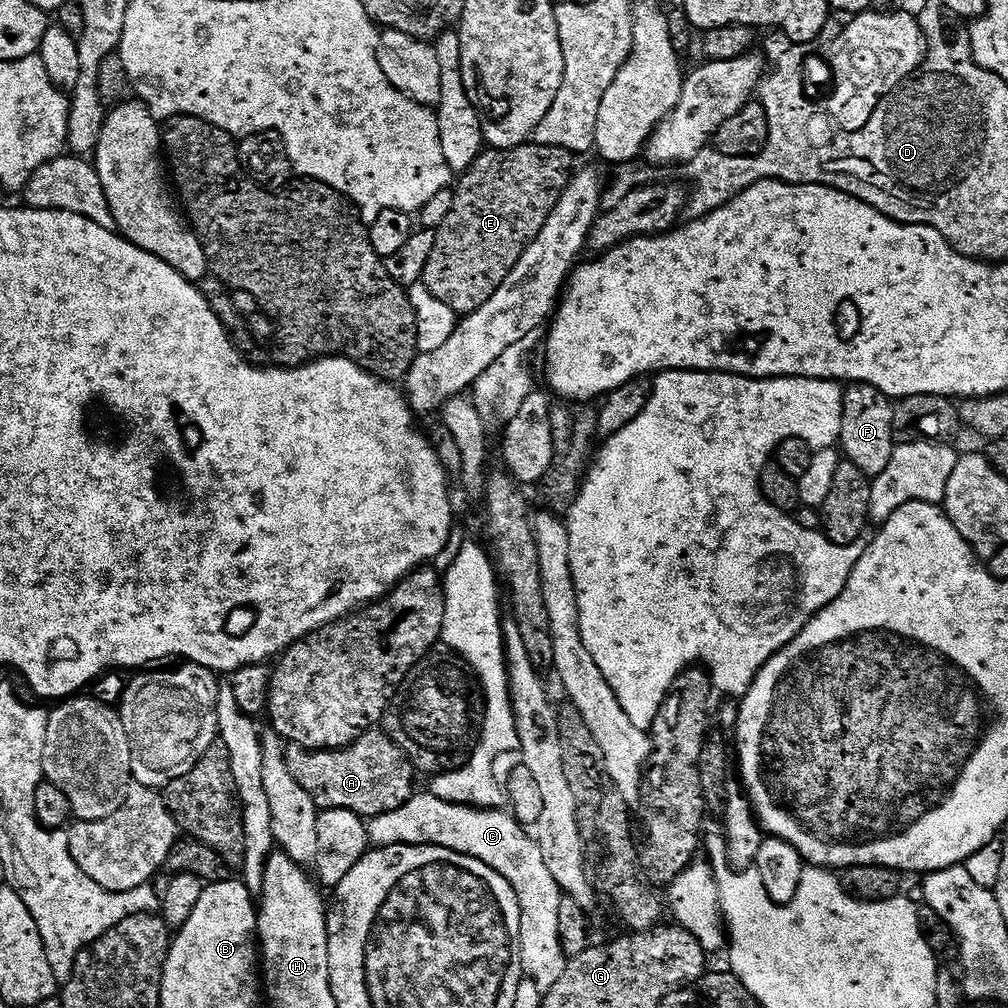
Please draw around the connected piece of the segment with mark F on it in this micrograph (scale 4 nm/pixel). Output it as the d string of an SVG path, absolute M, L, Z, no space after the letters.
M853 383L844 393L844 417L838 444L847 463L858 466L858 470L862 470L869 478L880 476L882 470L890 466L892 451L897 446L894 439L893 401L874 386Z

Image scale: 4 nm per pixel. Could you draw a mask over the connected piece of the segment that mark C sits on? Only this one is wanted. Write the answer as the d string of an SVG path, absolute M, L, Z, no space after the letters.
M431 794L412 795L398 810L390 810L367 821L368 838L373 845L389 848L395 844L433 844L470 858L486 862L490 870L502 874L514 890L520 907L520 970L541 990L547 990L562 978L569 959L558 936L558 906L561 898L558 882L542 859L542 850L508 810L471 808L469 804L446 802Z

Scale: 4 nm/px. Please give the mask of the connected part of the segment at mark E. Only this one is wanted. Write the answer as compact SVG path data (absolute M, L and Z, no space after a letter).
M529 142L519 144L517 148L485 150L480 153L468 171L459 177L455 185L456 197L448 208L440 228L435 229L434 251L430 254L430 262L426 262L423 283L430 294L444 302L450 310L457 314L467 314L478 310L506 282L510 270L522 258L522 254L532 243L533 238L546 226L554 206L562 198L568 183L574 175L572 168L573 153L564 148L555 148Z

